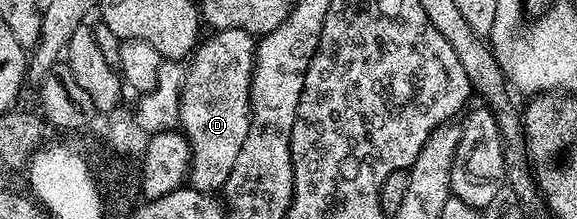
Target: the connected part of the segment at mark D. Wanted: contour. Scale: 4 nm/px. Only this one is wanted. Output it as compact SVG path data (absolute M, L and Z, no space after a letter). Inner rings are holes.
M244 30L215 31L210 35L214 36L207 40L205 37L189 61L182 101L178 103L178 122L190 142L189 187L214 194L225 189L228 174L232 174L232 166L240 158L240 146L248 138L256 40Z

